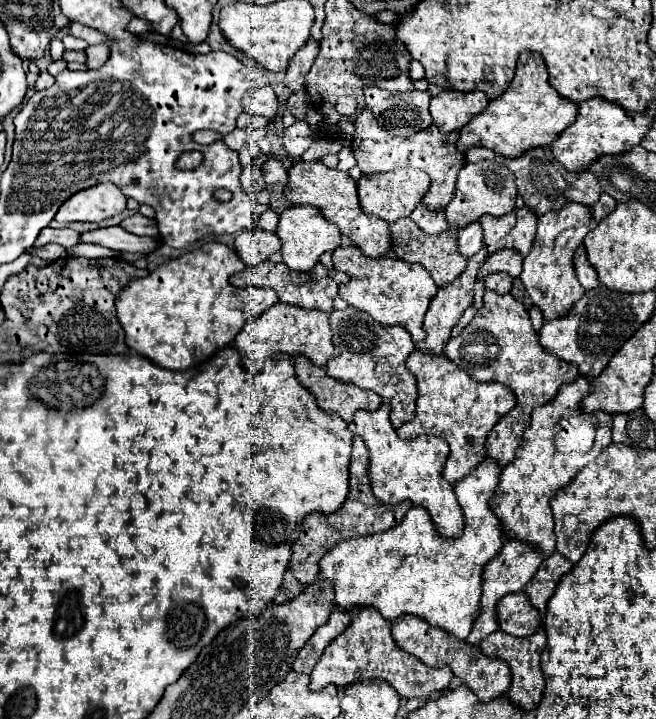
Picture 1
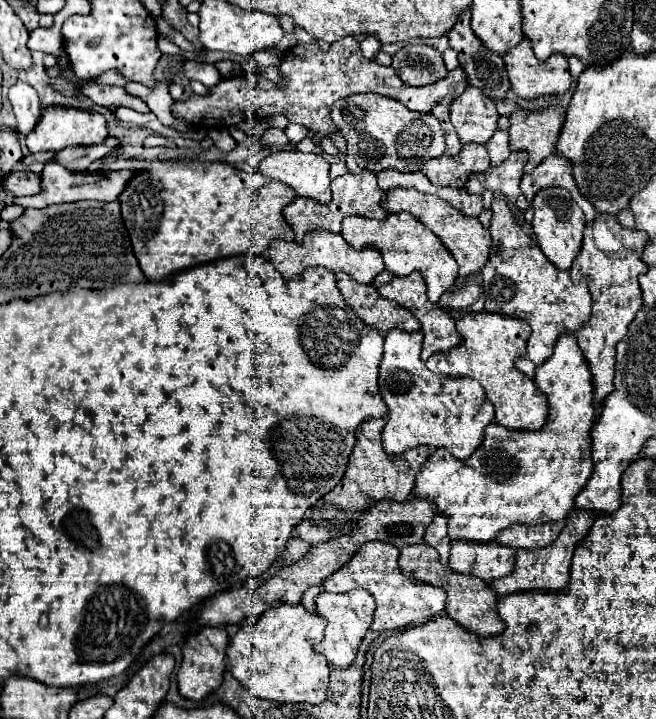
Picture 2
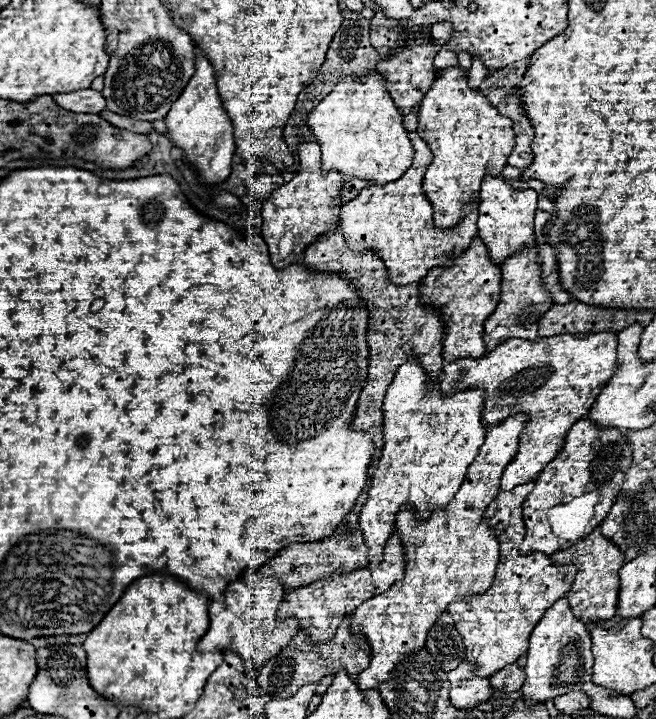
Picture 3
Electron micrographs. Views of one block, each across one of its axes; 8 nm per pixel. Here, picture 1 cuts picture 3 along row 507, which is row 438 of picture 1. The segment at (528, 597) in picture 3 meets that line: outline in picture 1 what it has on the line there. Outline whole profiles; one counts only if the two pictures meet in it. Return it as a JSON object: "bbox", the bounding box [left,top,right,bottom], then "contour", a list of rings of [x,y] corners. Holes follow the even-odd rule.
{"bbox":[444,290,578,466],"contour":[[[484,290],[484,306],[476,312],[470,324],[452,340],[448,340],[444,356],[448,356],[456,366],[466,370],[472,378],[480,382],[502,382],[516,394],[516,406],[502,416],[488,434],[488,456],[496,458],[502,466],[512,462],[516,450],[522,442],[522,432],[530,422],[530,412],[546,402],[550,402],[558,388],[572,382],[578,374],[578,366],[564,362],[554,354],[548,354],[532,328],[528,308],[518,302],[512,294],[496,294]]]}

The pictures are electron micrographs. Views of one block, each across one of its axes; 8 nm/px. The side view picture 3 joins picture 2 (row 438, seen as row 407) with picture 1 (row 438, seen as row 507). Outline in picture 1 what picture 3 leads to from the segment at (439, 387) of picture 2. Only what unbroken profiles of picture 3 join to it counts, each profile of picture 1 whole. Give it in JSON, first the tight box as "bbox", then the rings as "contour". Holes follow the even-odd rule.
{"bbox":[354,402,464,538],"contour":[[[384,402],[378,410],[372,410],[372,412],[358,410],[354,414],[356,432],[364,438],[370,452],[368,478],[372,482],[374,496],[384,504],[400,504],[402,500],[412,500],[414,504],[428,508],[442,536],[446,538],[460,536],[464,528],[464,516],[462,516],[452,484],[448,484],[442,476],[444,464],[450,454],[448,442],[436,436],[416,436],[410,440],[402,440],[392,428],[388,414],[390,414],[388,402]]]}

